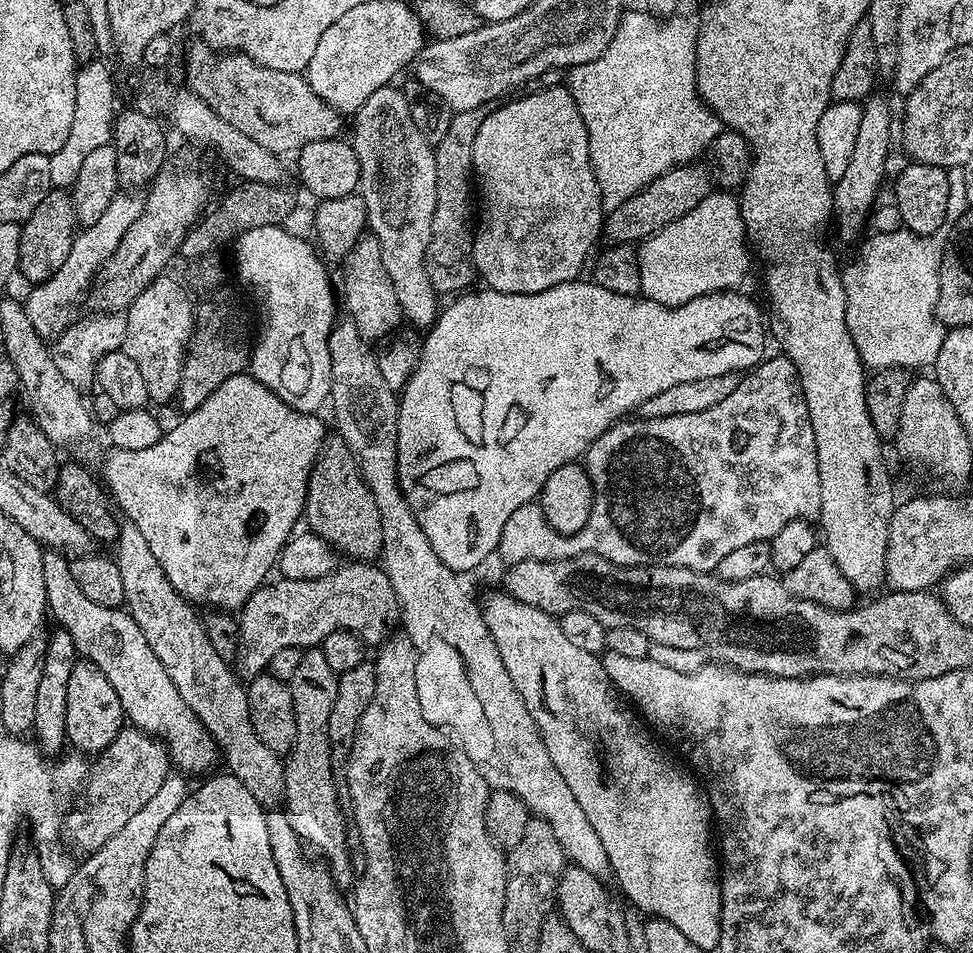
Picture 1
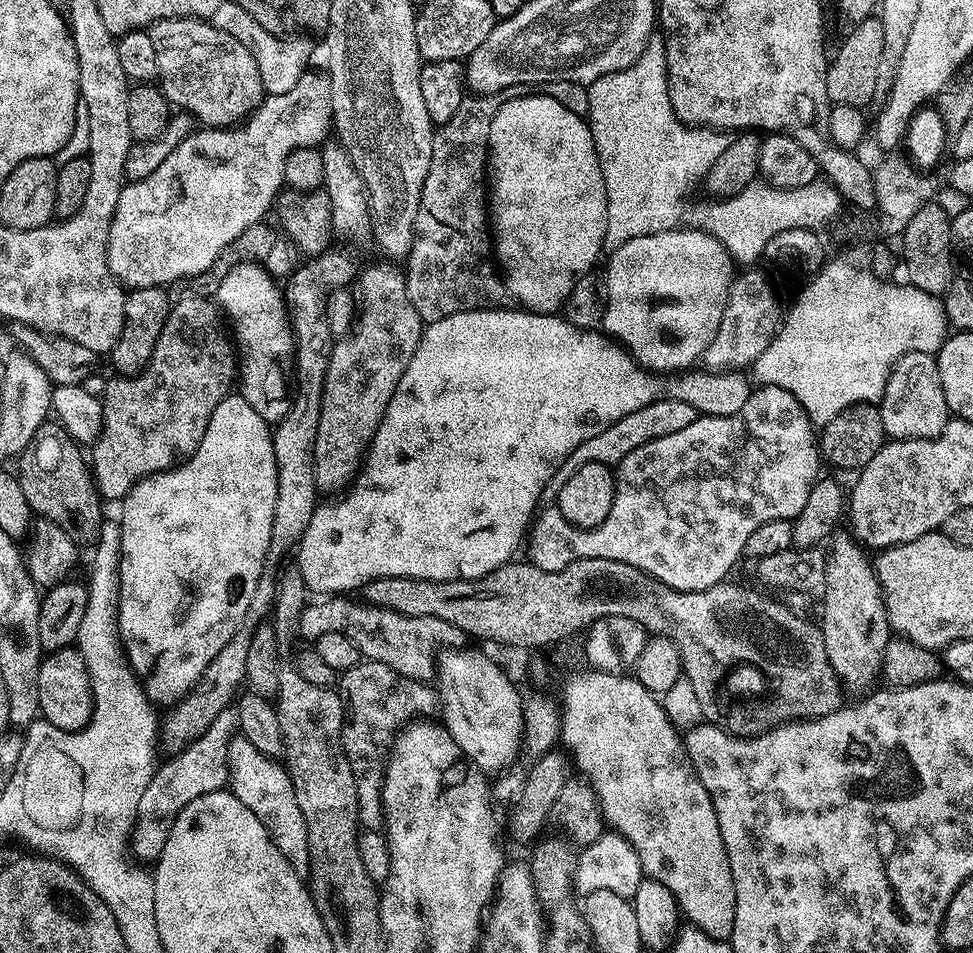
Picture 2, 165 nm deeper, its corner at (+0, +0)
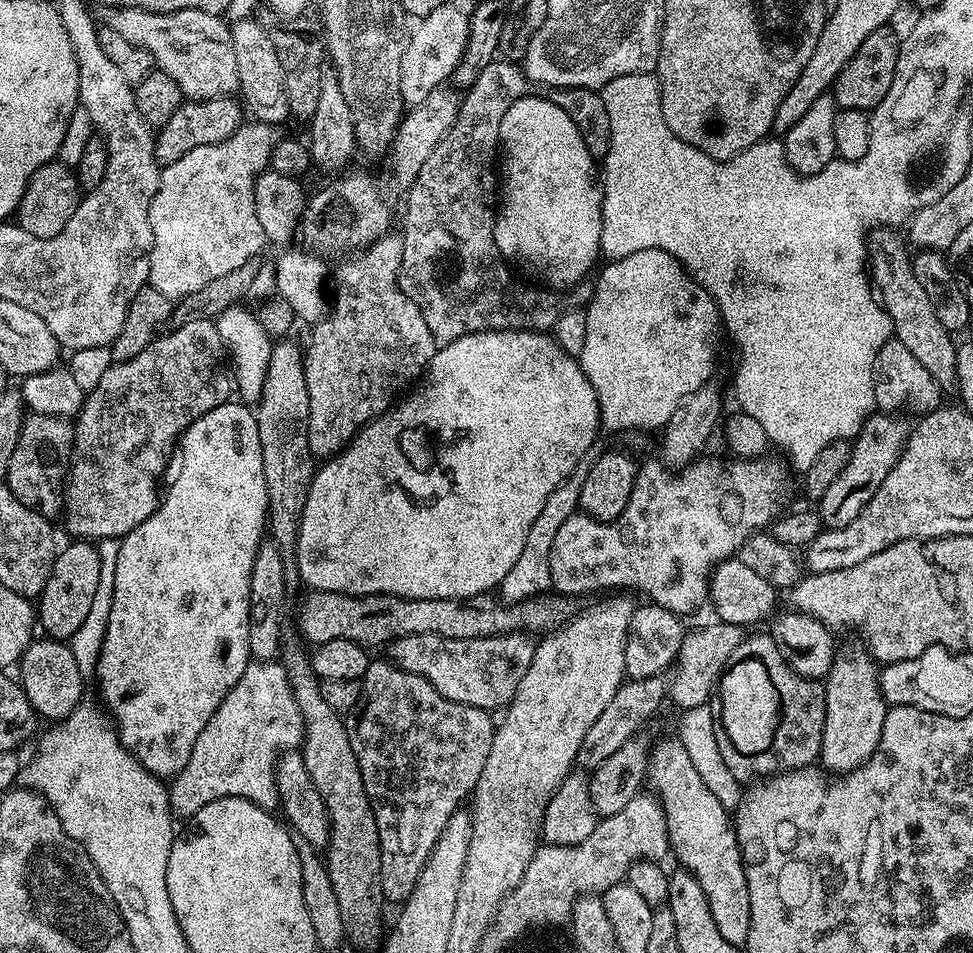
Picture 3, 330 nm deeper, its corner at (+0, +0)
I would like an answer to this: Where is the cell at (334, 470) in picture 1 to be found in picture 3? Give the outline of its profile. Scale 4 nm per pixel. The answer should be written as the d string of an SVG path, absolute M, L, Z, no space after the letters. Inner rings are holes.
M382 234L374 243L368 245L367 248L341 259L337 263L341 264L336 268L336 277L333 280L331 277L330 307L324 319L318 321L317 324L311 325L309 332L312 333L308 336L308 348L306 344L306 347L303 349L306 390L308 391L308 401L310 402L310 410L308 411L308 437L310 438L310 450L313 457L327 458L336 455L337 452L341 452L364 425L375 420L376 417L381 416L382 413L392 407L394 401L397 399L396 388L405 387L404 389L407 389L413 382L421 379L422 373L427 369L433 354L436 353L438 345L430 334L430 326L426 326L426 318L422 318L422 310L418 310L418 306L414 306L414 302L410 302L410 298L406 298L406 294L402 294L402 290L396 285L396 269L400 267L400 263L402 262L403 241L403 235L388 236L388 234Z

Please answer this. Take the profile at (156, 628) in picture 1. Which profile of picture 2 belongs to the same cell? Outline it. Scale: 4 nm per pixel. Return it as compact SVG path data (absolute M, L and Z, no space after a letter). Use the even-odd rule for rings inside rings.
M241 734L233 735L228 742L228 784L238 802L242 802L242 806L246 806L246 810L266 826L266 834L270 834L274 846L278 846L282 858L294 866L301 878L307 877L310 842L306 818L302 818L302 810L298 810L298 798L283 763L258 750Z

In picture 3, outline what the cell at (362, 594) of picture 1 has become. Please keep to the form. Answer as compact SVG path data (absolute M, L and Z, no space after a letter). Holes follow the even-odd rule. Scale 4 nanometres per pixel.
M520 630L503 636L475 636L465 640L442 638L438 634L410 634L396 637L386 651L391 663L426 678L442 698L485 710L504 710L514 698L514 690L518 690L518 682L530 670L536 644L531 635Z

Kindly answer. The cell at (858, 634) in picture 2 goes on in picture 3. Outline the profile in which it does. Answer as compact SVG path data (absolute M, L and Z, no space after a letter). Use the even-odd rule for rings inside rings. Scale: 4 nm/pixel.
M860 646L849 652L841 651L832 662L823 690L826 722L820 739L819 763L825 773L847 774L872 757L882 738L882 726L890 705L880 690L877 661Z

